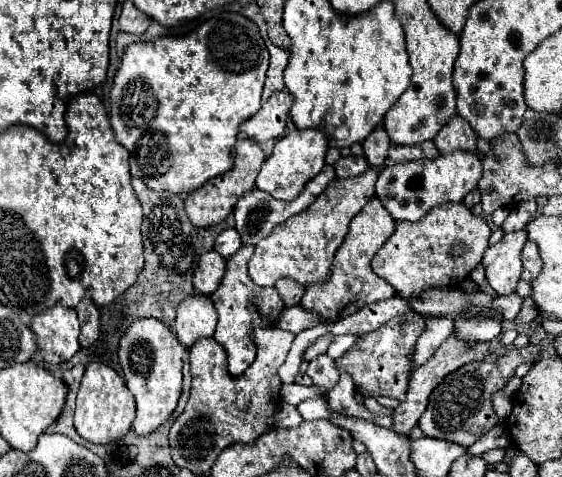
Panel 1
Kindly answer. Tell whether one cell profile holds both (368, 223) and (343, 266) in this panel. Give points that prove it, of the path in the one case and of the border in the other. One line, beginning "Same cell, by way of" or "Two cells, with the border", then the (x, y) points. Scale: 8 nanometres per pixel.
Same cell, by way of (366, 238), (344, 249)

